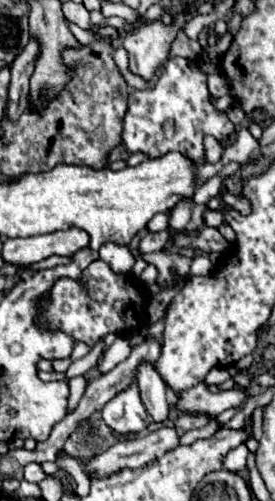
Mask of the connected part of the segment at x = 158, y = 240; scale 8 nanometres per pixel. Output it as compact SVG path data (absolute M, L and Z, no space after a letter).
M162 230L162 232L148 232L140 244L138 244L138 250L140 254L146 254L146 252L158 252L162 250L170 240L170 230Z

